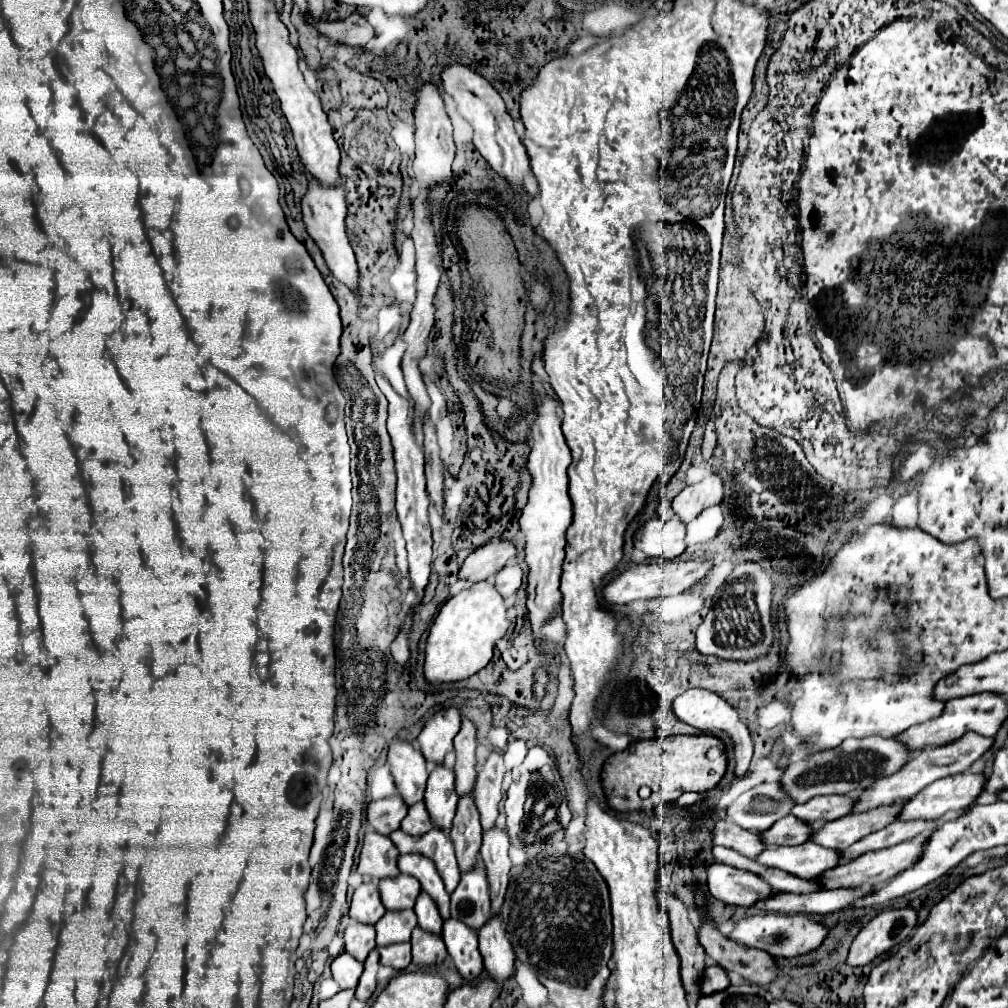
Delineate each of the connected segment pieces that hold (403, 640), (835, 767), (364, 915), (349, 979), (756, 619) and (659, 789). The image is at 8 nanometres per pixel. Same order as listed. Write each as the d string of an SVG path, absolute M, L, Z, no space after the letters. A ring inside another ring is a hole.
M408 616L406 622L404 622L404 628L400 632L400 636L392 644L392 656L398 662L400 670L404 670L404 666L406 666L406 662L410 658L410 652L408 652L408 628L410 628L410 624L412 624L412 618Z
M868 736L868 738L848 738L844 744L836 746L828 752L818 752L814 756L808 756L808 760L792 762L790 768L782 774L780 782L784 784L784 790L798 802L806 802L816 794L860 794L868 784L874 784L878 778L890 776L896 770L900 770L910 758L908 748L900 744L896 738L880 738L880 736Z
M364 882L360 888L354 890L350 918L364 924L376 924L386 914L386 908L380 900L378 886L374 882Z
M340 954L338 958L334 958L332 962L332 976L338 982L338 986L342 990L346 988L356 988L358 986L358 978L362 974L362 964L352 958L350 954Z
M740 564L734 568L724 588L716 592L712 608L704 616L696 632L696 646L702 654L730 658L730 660L754 660L762 650L772 646L774 624L770 620L772 610L772 580L760 568L760 564Z
M666 736L666 738L632 742L626 750L608 756L608 760L602 766L600 778L602 778L602 788L606 794L608 806L618 812L628 812L628 810L652 810L660 804L674 802L684 792L708 792L718 784L724 772L726 772L724 744L716 736ZM640 786L648 786L652 790L650 798L642 800L638 796Z

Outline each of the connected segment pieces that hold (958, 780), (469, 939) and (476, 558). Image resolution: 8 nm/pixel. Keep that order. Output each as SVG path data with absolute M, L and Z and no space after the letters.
M964 772L932 782L924 792L918 792L902 810L898 820L930 820L940 818L948 810L962 810L976 804L988 776Z
M450 918L444 922L442 940L448 948L448 954L456 966L456 970L462 974L464 980L472 982L484 972L482 956L478 952L478 934L474 930L470 930L466 924Z
M494 540L480 548L476 548L460 566L458 580L464 582L482 582L492 578L496 572L500 572L506 564L506 560L512 560L516 556L516 548L512 542L506 540Z

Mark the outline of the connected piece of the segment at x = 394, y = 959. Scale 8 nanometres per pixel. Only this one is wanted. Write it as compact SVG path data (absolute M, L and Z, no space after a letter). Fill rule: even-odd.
M390 944L390 946L382 946L378 948L380 952L380 964L384 966L392 966L394 970L402 972L410 966L412 956L410 956L410 944Z

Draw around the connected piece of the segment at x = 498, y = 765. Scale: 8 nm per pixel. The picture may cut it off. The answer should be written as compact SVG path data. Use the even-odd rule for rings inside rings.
M492 752L484 764L484 770L480 772L476 780L476 788L472 792L474 804L480 812L480 822L484 832L488 828L496 826L498 818L498 802L502 798L502 778L504 778L504 760L502 754Z

